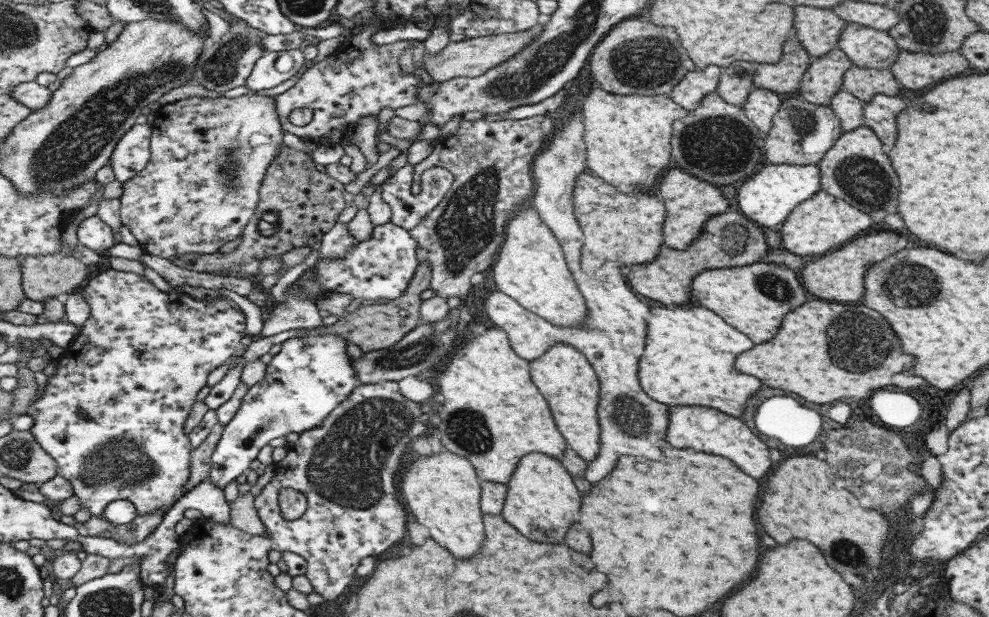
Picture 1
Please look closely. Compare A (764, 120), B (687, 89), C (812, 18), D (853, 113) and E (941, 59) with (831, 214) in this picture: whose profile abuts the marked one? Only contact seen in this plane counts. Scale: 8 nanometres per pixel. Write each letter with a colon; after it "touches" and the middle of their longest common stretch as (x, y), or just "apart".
A: apart
B: apart
C: apart
D: apart
E: apart

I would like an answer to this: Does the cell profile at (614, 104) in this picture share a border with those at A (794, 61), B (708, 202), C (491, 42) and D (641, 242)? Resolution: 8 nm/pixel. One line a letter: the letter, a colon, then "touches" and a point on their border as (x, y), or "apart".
A: apart
B: touches (663, 171)
C: apart
D: touches (613, 185)

